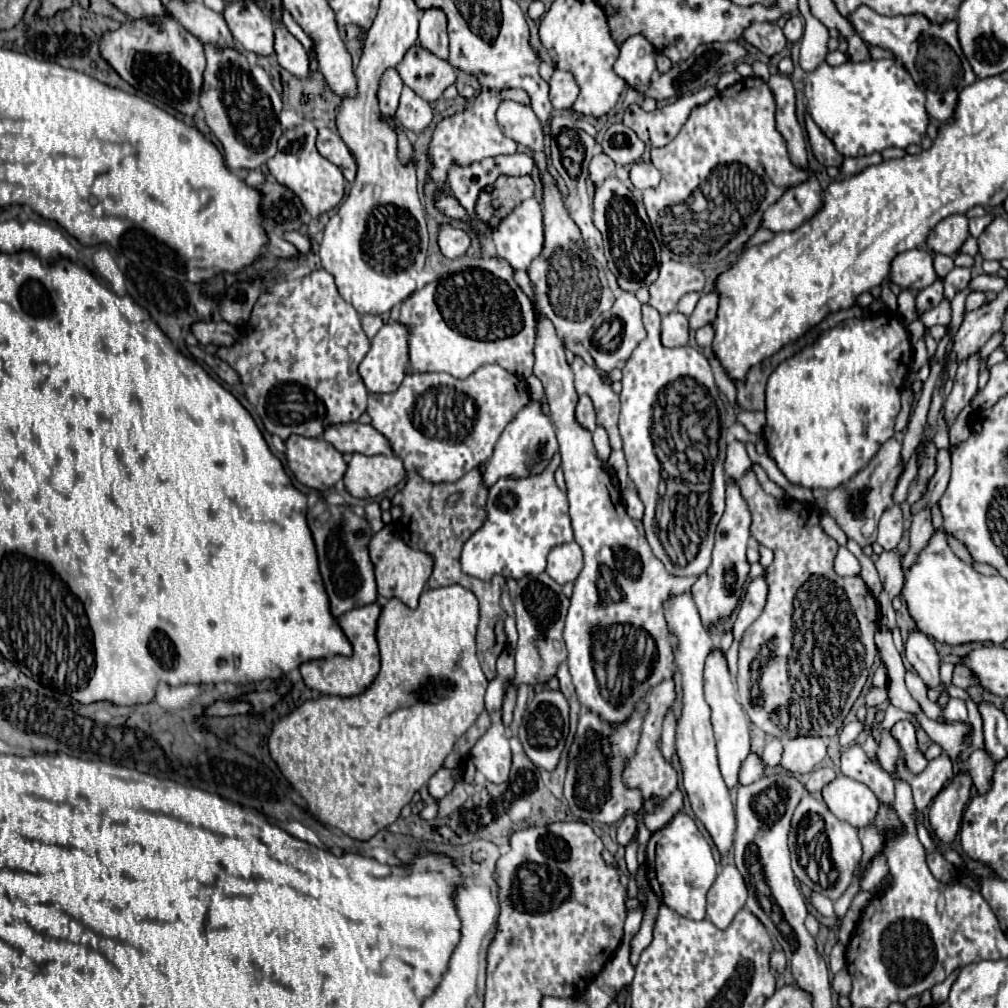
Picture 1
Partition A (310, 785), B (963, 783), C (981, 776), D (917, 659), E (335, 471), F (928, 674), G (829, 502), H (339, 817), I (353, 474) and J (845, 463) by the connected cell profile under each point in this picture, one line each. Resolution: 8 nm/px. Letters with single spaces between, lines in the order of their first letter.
A H
B
C
D F
E
G
I
J

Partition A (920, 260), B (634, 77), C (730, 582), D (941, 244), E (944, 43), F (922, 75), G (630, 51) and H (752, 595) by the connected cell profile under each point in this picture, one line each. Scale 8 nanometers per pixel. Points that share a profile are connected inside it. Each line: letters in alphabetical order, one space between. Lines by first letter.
A
B G
C
D
E F
H

